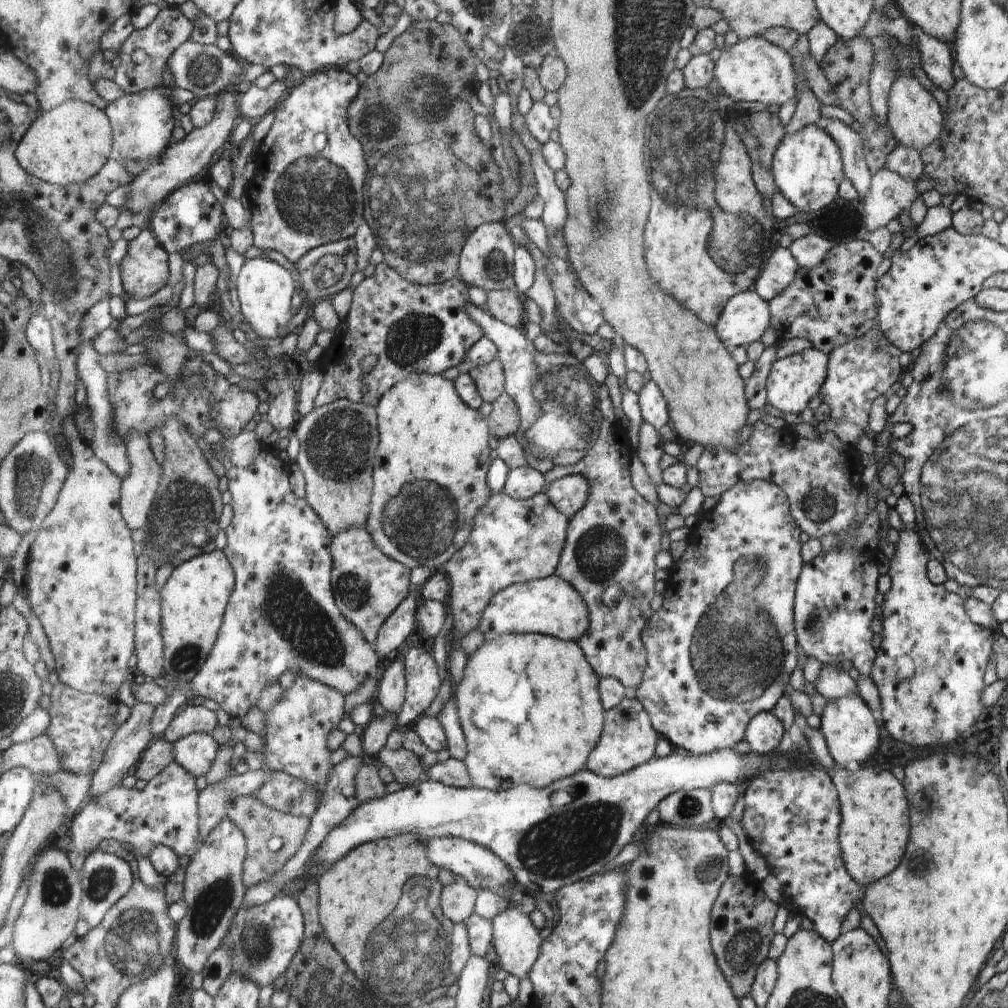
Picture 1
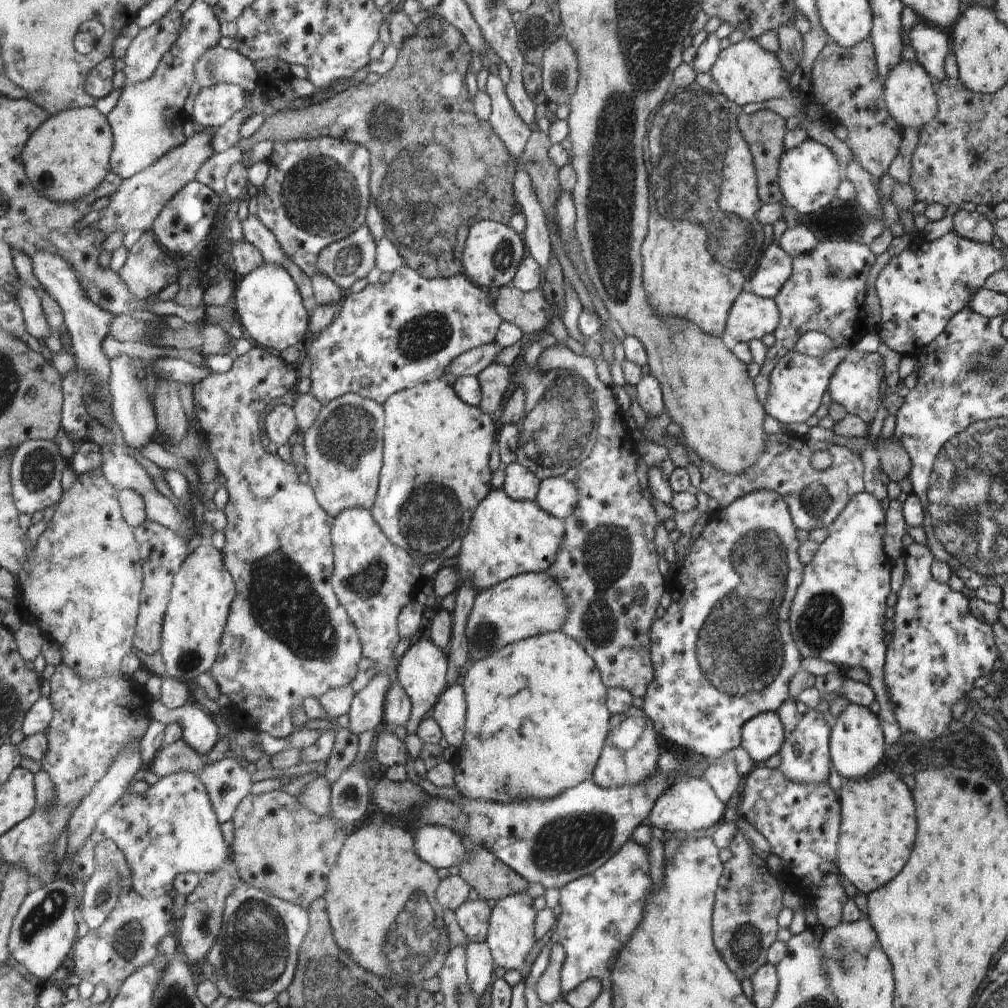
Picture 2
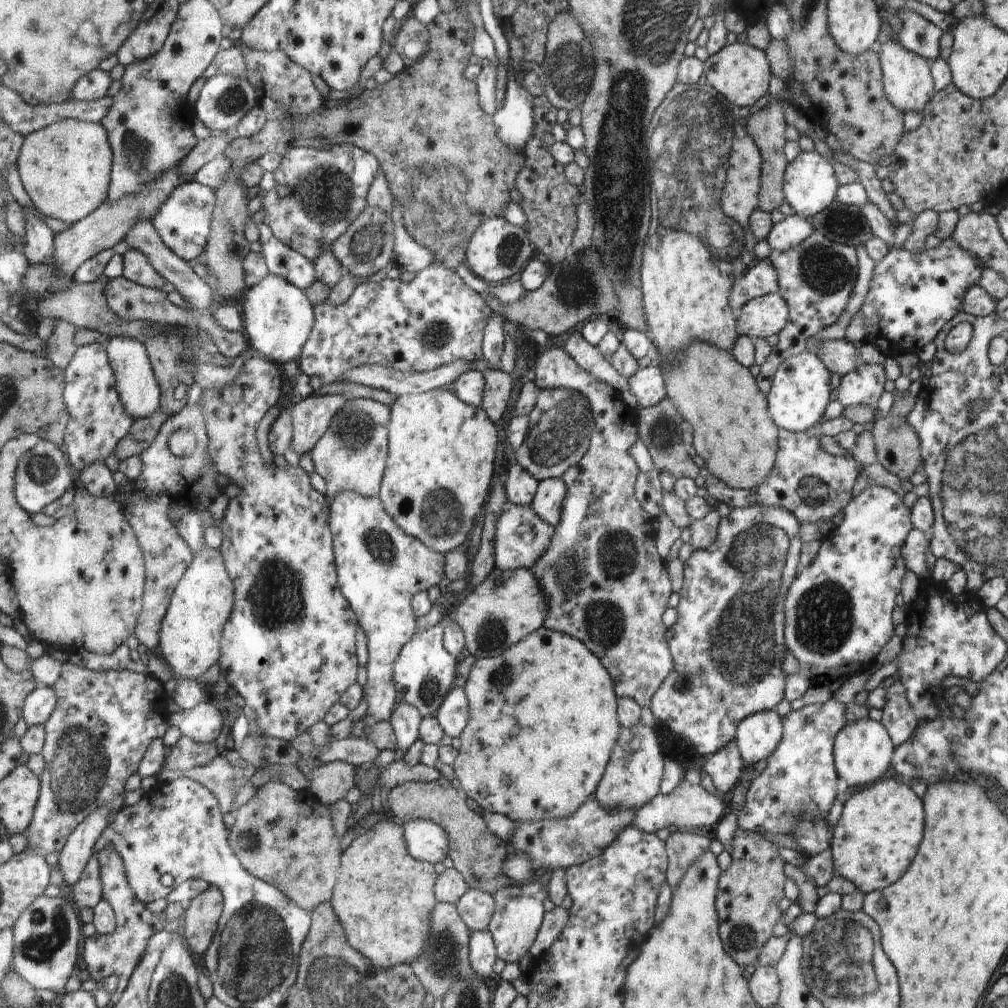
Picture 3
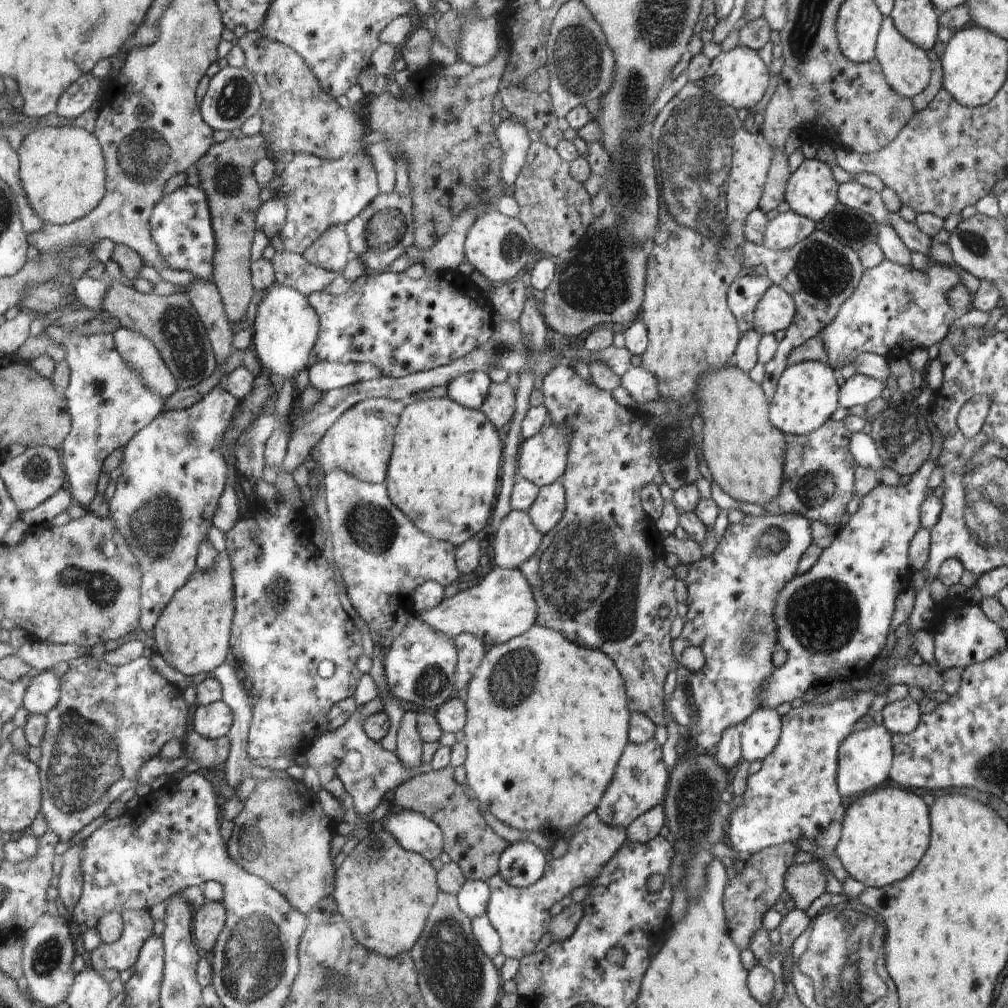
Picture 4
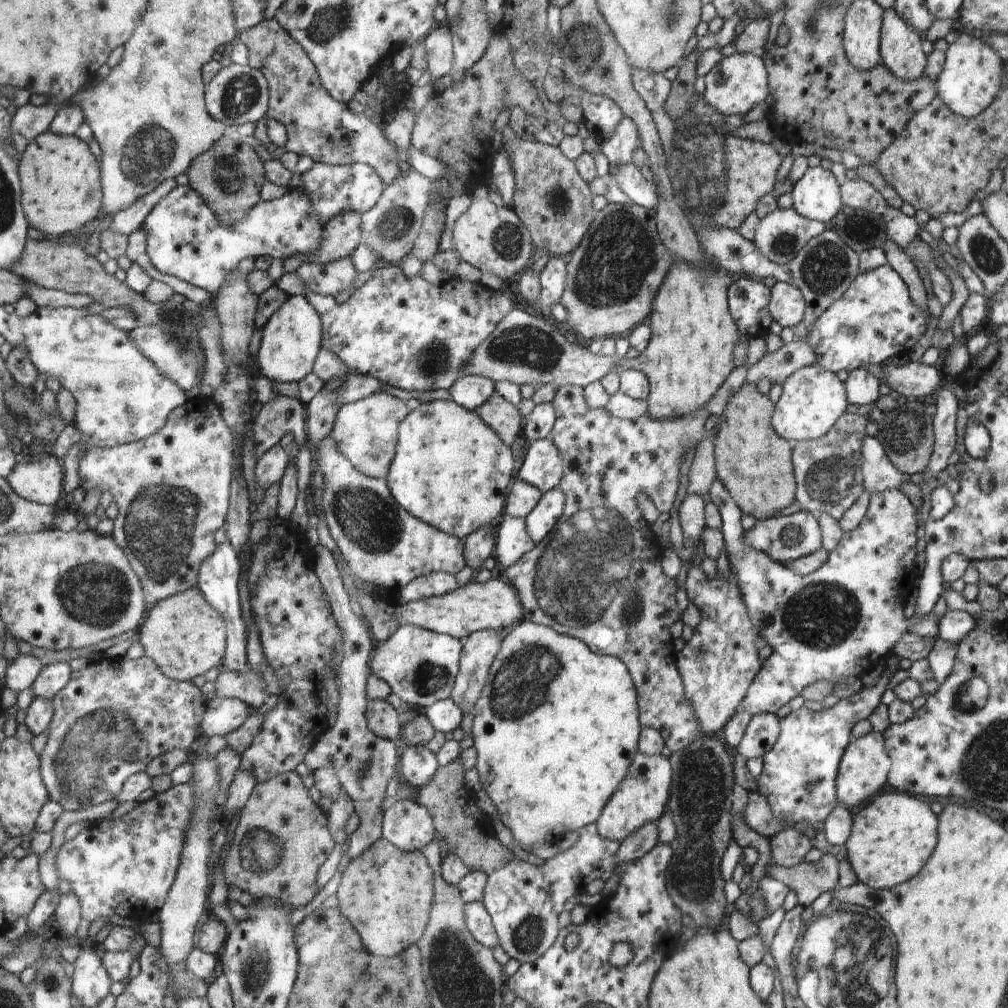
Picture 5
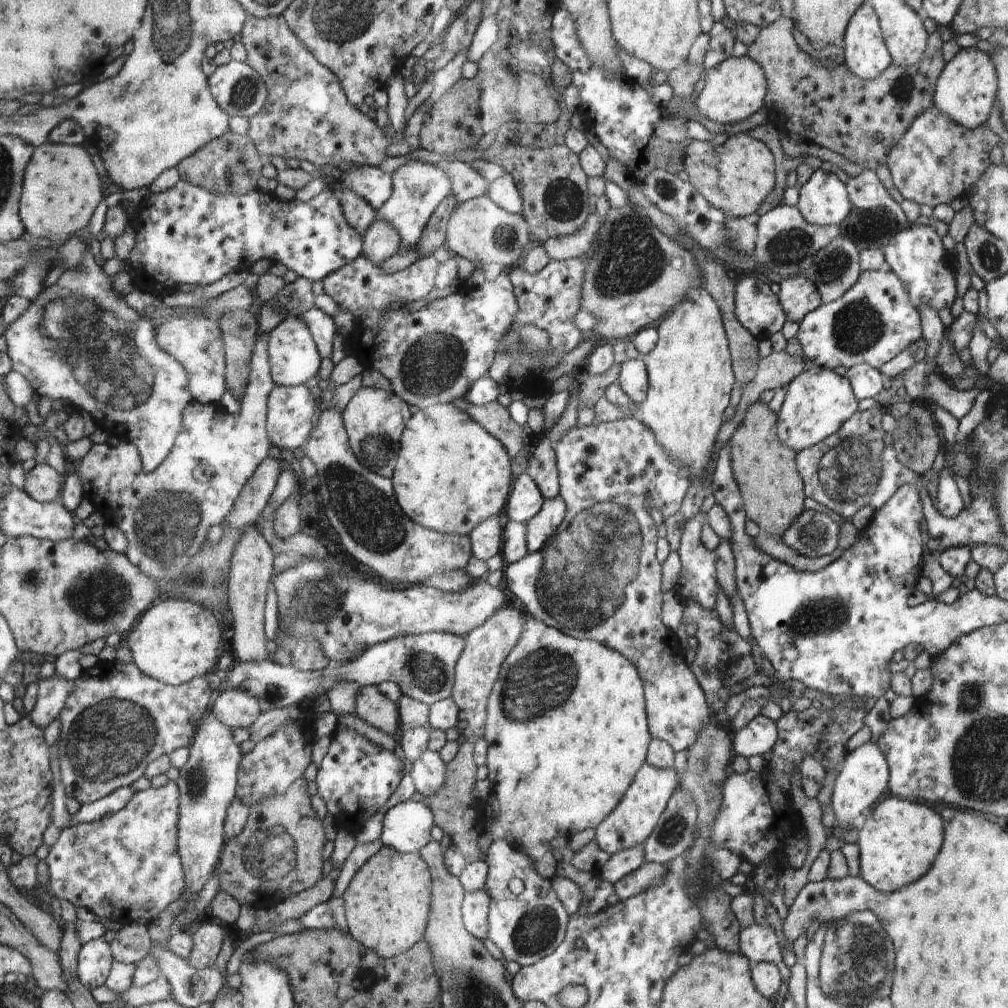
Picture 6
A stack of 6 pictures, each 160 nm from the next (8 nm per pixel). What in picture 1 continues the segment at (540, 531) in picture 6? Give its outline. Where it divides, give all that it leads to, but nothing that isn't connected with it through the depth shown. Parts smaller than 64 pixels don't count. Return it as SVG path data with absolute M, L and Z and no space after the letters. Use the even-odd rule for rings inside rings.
M566 475L549 480L545 492L552 504L570 519L587 504L591 487L585 476Z

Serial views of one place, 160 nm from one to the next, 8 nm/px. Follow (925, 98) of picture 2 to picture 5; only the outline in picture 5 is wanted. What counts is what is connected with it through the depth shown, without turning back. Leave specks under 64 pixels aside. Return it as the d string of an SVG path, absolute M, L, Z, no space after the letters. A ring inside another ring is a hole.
M894 6L883 10L883 14L880 55L884 66L901 80L918 80L927 68L918 32L899 16Z

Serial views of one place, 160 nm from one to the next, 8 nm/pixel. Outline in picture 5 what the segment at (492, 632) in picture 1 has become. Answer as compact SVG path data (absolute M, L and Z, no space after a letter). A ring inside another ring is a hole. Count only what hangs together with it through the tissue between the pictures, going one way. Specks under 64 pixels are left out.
M491 578L484 584L468 582L465 586L459 586L457 590L441 596L410 600L410 604L402 610L400 622L408 622L403 624L446 634L465 643L470 635L483 629L507 633L524 621L523 617L524 608L518 590L512 584L506 584L501 578Z

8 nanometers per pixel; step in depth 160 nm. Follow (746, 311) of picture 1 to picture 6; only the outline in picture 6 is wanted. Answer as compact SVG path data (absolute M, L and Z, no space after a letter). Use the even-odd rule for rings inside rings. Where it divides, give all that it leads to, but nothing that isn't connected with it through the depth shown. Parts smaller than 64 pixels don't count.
M806 276L788 277L782 279L779 285L780 293L777 296L790 322L800 323L804 316L823 305L823 298L819 297L819 289L816 288L813 280L808 280Z

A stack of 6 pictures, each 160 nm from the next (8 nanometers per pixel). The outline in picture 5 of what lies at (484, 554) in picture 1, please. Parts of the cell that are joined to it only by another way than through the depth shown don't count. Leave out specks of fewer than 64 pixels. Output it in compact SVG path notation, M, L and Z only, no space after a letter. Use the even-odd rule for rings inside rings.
M505 516L496 530L495 559L506 569L519 563L528 552L535 548L528 536L526 521L522 518Z

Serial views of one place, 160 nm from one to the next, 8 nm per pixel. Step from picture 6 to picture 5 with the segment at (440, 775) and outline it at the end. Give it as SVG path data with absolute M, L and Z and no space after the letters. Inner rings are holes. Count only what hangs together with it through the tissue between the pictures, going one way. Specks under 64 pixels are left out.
M426 745L409 746L400 758L401 779L414 789L426 786L438 771L438 758Z

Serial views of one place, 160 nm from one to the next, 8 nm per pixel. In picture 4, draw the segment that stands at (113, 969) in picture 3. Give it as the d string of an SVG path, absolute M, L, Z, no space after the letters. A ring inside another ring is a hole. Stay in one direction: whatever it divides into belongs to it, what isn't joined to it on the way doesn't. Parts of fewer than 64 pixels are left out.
M126 910L123 912L125 934L114 944L102 944L90 953L94 968L100 973L115 969L124 972L139 964L147 941L154 935L154 916L151 910Z

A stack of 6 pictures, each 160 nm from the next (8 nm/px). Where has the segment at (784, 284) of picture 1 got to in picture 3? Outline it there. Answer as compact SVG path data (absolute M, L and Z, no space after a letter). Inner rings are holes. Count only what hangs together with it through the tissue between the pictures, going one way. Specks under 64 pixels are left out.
M768 258L759 260L752 270L735 280L730 302L736 318L739 316L740 309L752 299L778 292L779 276L776 276L776 269Z

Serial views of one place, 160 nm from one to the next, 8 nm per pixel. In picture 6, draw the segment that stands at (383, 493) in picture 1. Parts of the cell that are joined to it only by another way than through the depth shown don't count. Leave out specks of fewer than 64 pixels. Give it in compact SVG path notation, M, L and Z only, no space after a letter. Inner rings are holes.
M454 404L433 405L426 409L420 409L412 414L412 424L408 424L408 432L404 432L404 448L400 448L400 468L396 468L396 476L392 476L392 480L396 480L394 488L396 488L396 500L400 500L400 506L404 508L404 512L408 512L408 516L412 516L412 520L416 524L425 528L447 533L448 535L470 536L477 527L478 522L486 520L486 518L496 517L506 506L508 494L512 491L512 472L510 472L510 456L504 449L502 442L496 440L496 437L491 436L482 425L478 424L467 412L459 410Z

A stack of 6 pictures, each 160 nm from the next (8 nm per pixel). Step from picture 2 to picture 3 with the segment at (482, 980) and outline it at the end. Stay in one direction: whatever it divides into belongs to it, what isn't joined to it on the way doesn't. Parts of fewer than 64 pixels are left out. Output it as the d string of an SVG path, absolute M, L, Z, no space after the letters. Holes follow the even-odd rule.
M471 931L469 936L469 961L475 973L482 980L492 976L492 966L496 962L495 942L491 932Z

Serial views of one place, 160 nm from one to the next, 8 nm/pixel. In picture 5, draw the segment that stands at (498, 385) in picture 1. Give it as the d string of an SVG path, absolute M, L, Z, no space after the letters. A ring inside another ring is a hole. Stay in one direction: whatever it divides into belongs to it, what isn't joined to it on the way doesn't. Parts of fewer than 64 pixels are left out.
M496 391L491 399L475 412L490 428L495 430L504 444L512 446L512 442L516 440L522 428L522 418L516 406L512 406Z

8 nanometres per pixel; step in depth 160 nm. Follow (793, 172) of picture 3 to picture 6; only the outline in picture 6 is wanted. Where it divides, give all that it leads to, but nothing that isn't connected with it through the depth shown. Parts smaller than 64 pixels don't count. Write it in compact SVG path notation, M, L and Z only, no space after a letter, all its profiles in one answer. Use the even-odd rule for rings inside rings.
M818 169L799 192L797 208L812 225L839 227L851 215L847 186L835 174Z

